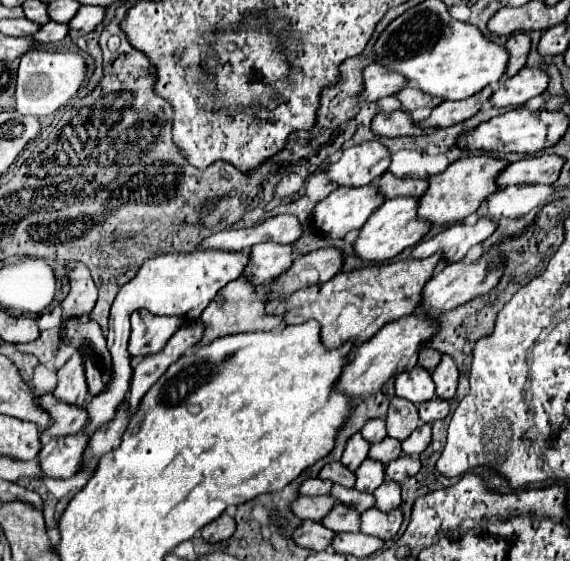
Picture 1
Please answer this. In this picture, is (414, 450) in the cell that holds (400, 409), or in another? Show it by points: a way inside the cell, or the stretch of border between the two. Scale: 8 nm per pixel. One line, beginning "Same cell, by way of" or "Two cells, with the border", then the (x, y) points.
Two cells, with the border (402, 443), (405, 440), (407, 440), (407, 438), (409, 438), (409, 436), (411, 436), (411, 434), (417, 428), (419, 428), (421, 424)

